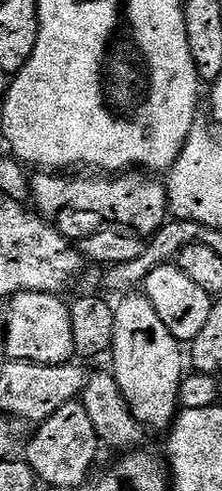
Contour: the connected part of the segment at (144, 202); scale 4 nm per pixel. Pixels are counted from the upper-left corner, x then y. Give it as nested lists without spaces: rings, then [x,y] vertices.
[[[88,170],[75,174],[36,174],[32,180],[34,212],[59,229],[62,238],[69,242],[86,240],[109,226],[152,238],[165,227],[164,215],[167,217],[170,212],[167,187],[156,180],[159,179],[144,174],[93,174]]]

